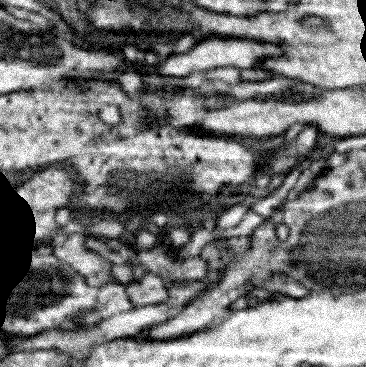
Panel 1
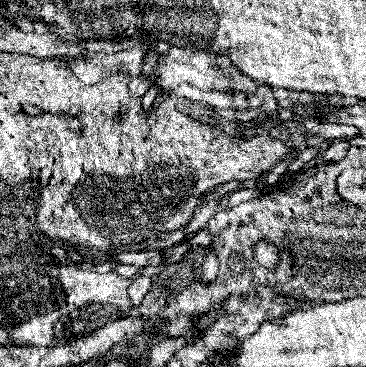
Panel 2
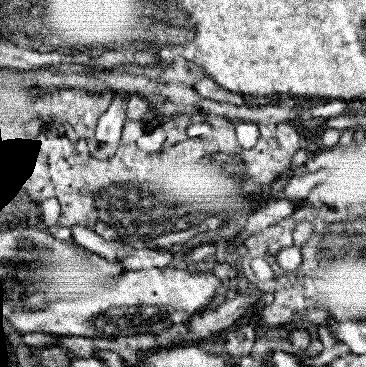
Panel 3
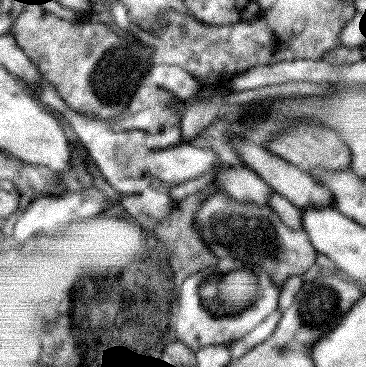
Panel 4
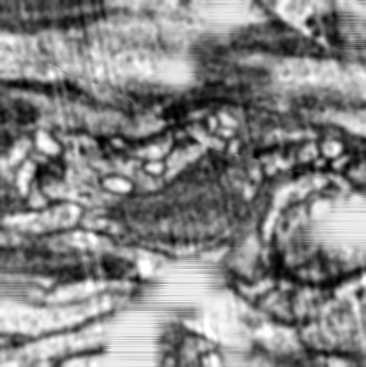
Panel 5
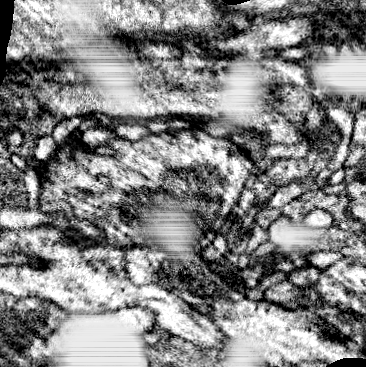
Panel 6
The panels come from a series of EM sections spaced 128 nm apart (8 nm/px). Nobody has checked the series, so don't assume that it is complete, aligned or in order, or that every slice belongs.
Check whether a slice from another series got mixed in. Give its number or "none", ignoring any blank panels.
4

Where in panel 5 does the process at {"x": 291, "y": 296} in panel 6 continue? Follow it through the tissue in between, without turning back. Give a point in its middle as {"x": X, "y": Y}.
{"x": 277, "y": 304}

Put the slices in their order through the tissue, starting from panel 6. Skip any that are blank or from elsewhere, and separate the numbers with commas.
6, 5, 3, 2, 1

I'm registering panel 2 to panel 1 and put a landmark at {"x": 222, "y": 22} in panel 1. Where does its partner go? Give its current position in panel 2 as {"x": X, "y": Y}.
{"x": 236, "y": 15}

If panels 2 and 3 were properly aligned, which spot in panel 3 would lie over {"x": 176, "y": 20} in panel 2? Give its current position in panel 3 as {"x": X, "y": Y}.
{"x": 157, "y": 23}

